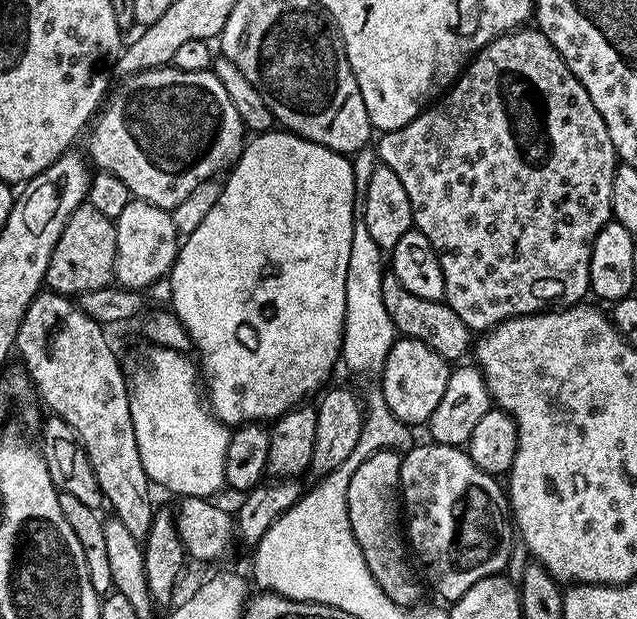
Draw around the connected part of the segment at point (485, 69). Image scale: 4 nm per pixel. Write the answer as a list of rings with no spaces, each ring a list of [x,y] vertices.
[[[524,25],[497,36],[475,54],[446,94],[424,107],[420,115],[409,121],[409,125],[382,132],[378,139],[378,162],[393,169],[401,185],[405,185],[405,193],[409,193],[414,230],[421,232],[437,253],[445,281],[443,299],[451,306],[453,313],[457,313],[457,317],[465,321],[471,332],[486,333],[507,319],[516,319],[519,315],[538,315],[540,311],[548,309],[573,307],[582,304],[586,300],[583,298],[588,298],[591,285],[589,261],[593,253],[593,241],[605,224],[613,219],[611,202],[617,156],[609,137],[609,129],[601,113],[597,113],[597,105],[593,105],[585,85],[577,81],[561,53],[557,53],[549,37],[545,37],[542,31],[534,26]]]

